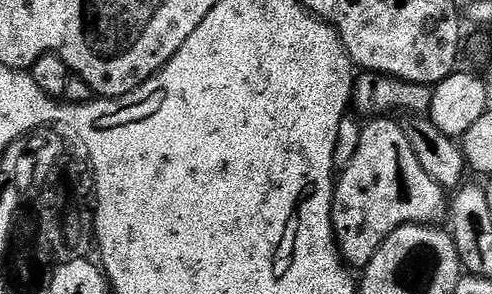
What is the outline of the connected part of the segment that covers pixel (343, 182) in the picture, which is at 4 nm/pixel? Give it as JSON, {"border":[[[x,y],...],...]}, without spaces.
{"border":[[[376,117],[363,124],[361,140],[353,160],[339,172],[332,192],[332,228],[340,254],[353,268],[363,269],[380,246],[404,223],[431,224],[446,211],[446,191],[436,183],[415,156],[403,126],[392,117]]]}

